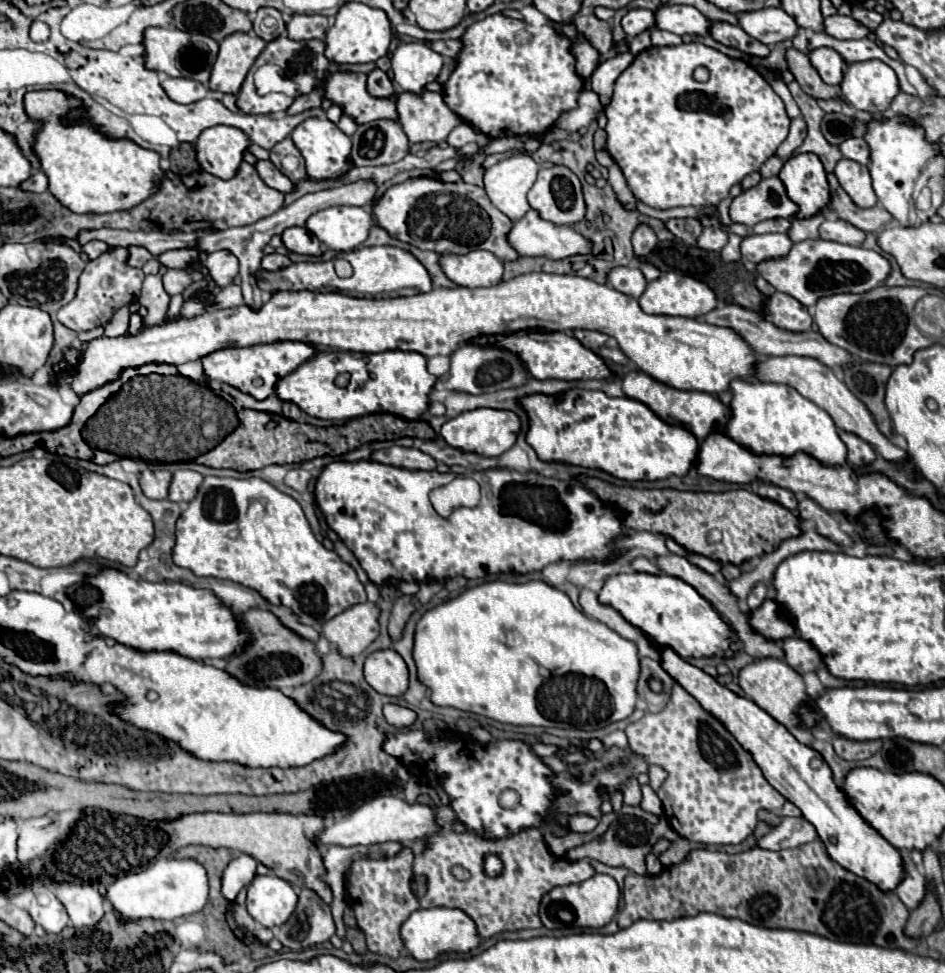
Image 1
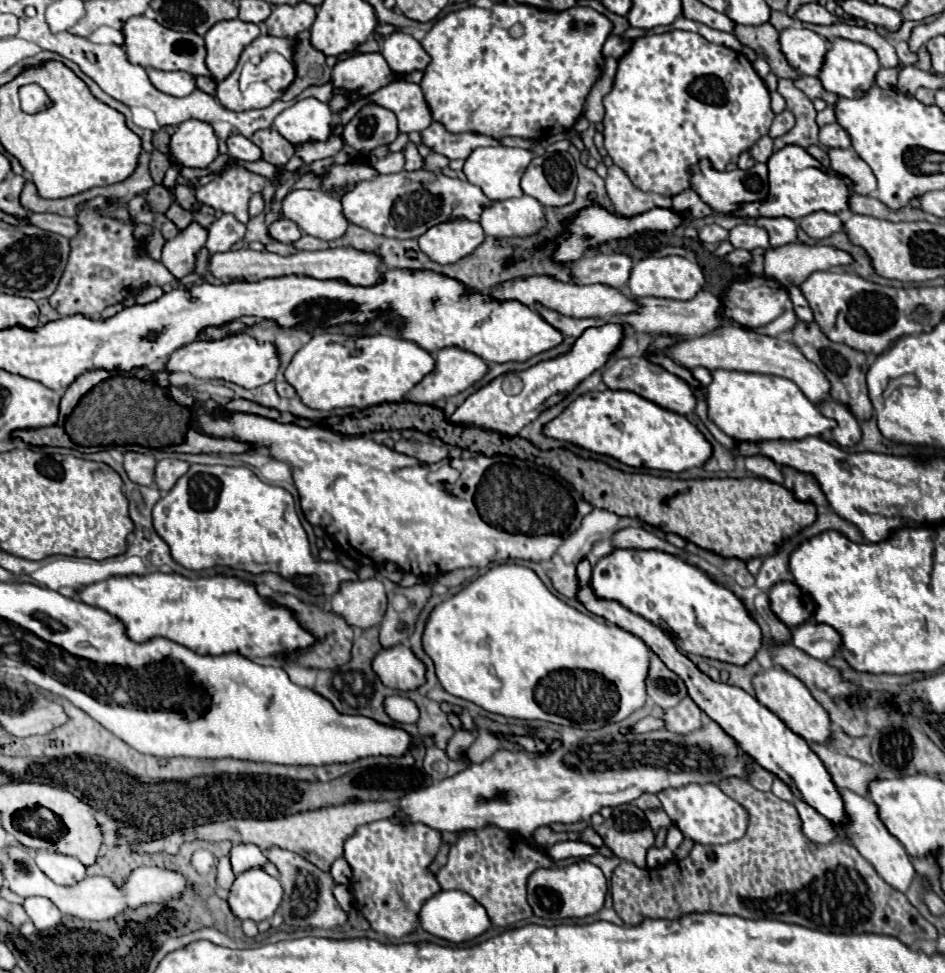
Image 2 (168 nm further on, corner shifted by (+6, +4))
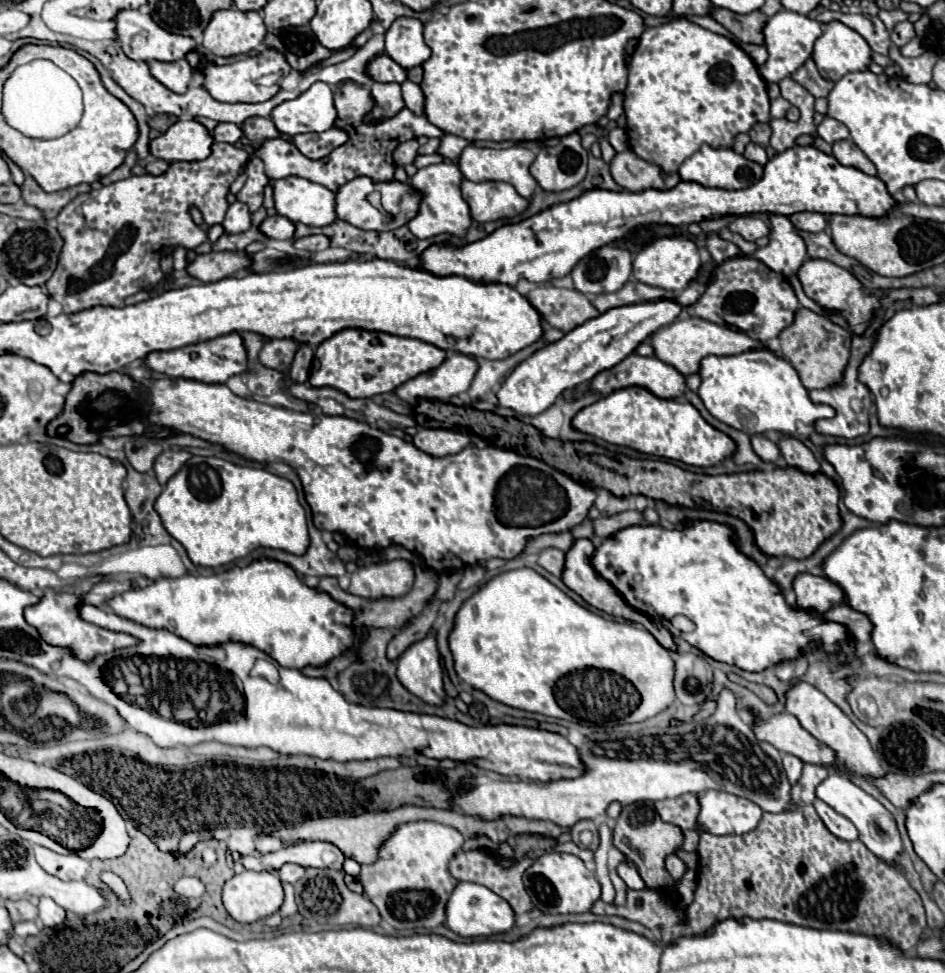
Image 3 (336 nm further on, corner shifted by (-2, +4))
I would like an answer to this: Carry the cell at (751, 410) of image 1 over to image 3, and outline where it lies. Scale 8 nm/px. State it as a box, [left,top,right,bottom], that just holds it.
[698,349,834,435]

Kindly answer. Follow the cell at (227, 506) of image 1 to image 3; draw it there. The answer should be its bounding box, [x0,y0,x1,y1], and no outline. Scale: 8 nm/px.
[154,455,306,567]

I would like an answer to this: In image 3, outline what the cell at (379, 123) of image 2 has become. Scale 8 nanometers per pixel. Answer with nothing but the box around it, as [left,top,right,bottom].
[366,79,404,117]

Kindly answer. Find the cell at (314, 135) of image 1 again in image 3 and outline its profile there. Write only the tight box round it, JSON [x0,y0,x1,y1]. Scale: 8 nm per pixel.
[270,81,338,137]

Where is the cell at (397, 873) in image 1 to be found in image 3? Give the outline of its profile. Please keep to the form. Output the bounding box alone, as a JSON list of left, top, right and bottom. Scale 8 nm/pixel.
[358,821,464,929]

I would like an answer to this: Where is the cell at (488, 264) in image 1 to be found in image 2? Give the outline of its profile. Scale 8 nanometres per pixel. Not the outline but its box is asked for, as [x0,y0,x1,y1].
[418,219,486,265]

